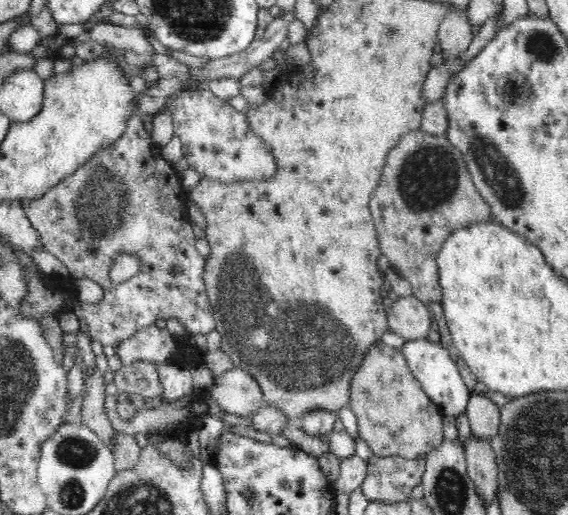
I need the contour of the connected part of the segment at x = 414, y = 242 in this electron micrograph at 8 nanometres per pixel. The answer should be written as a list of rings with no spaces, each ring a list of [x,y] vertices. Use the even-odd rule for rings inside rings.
[[[422,129],[403,134],[398,145],[390,150],[386,159],[386,169],[378,187],[371,195],[370,211],[378,230],[383,254],[411,283],[412,295],[427,304],[443,299],[438,257],[446,239],[467,226],[495,220],[492,204],[482,196],[474,184],[464,154],[450,142],[448,134],[435,136]]]

